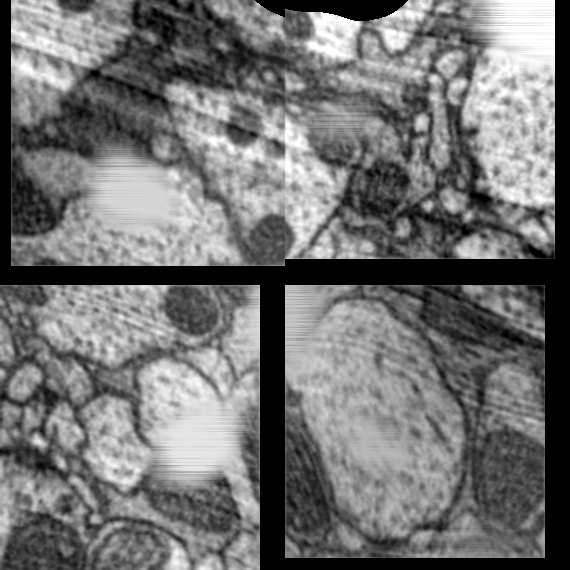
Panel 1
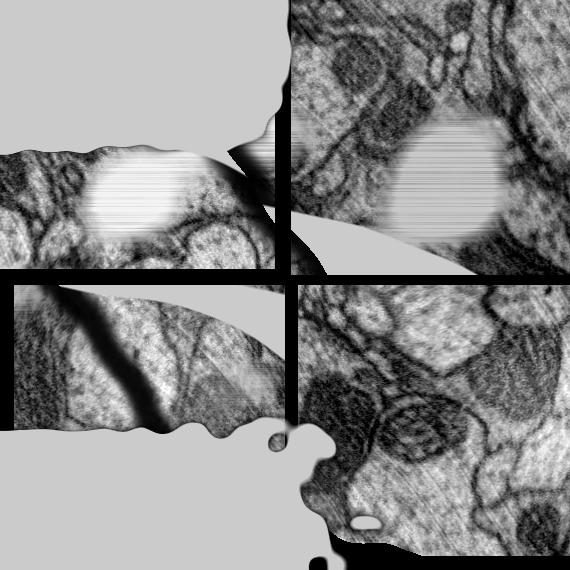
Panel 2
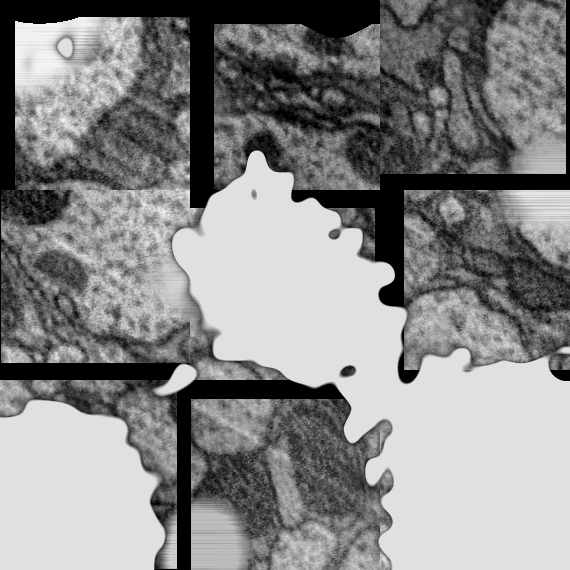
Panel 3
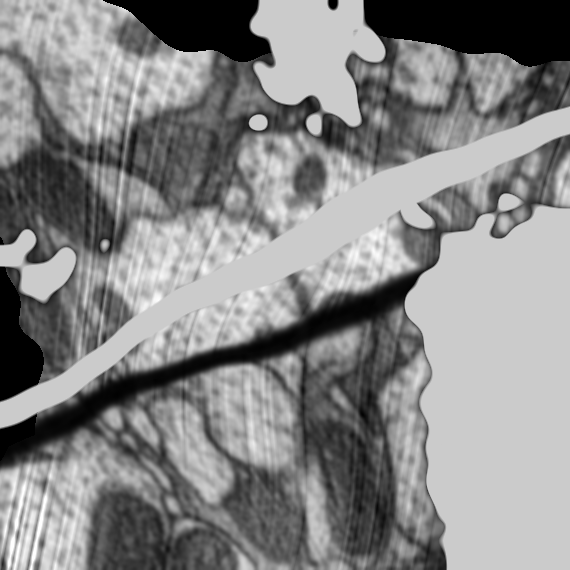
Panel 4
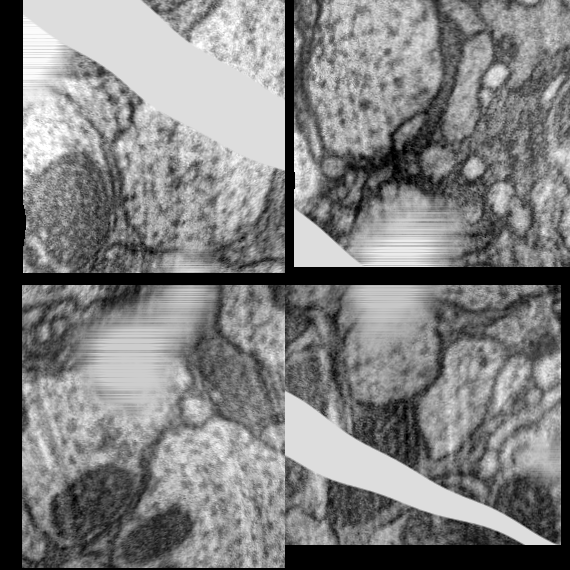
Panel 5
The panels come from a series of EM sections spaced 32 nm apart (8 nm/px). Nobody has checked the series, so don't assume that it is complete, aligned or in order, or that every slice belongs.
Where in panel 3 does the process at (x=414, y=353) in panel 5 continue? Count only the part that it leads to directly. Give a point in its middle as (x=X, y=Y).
(x=229, y=407)

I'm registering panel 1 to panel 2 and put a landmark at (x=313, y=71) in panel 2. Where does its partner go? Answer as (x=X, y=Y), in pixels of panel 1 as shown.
(x=289, y=143)

